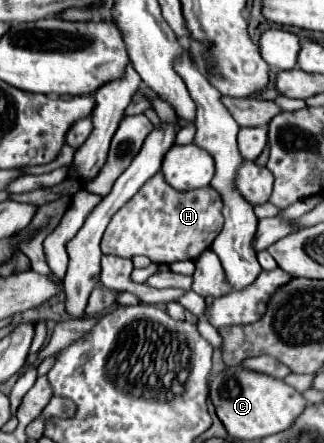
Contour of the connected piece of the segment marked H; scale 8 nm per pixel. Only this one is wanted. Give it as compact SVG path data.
M155 173L127 205L123 205L111 219L105 229L101 251L103 255L119 255L119 257L135 257L145 255L151 263L171 265L183 259L197 259L205 249L211 247L215 235L219 235L223 227L221 215L221 197L219 193L209 189L195 191L175 191L163 179L163 173Z

